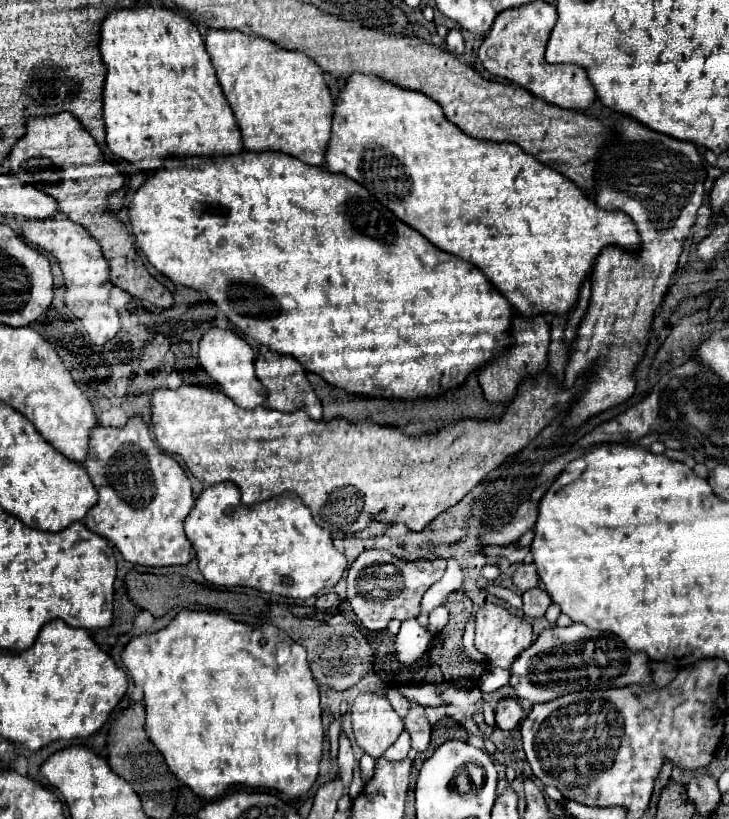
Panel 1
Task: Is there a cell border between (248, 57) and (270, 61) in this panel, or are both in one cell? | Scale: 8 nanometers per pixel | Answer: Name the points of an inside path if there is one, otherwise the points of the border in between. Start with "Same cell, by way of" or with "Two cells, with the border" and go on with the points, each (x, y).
Same cell, by way of (259, 56)

